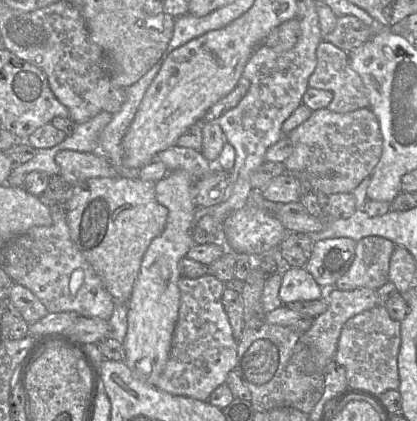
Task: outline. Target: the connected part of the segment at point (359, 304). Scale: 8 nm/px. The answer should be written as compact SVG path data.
M333 287L325 291L326 291L326 299L328 301L327 310L323 314L316 317L313 320L313 323L310 326L310 328L304 334L302 334L302 341L309 348L309 351L312 356L312 361L317 366L317 368L320 369L320 371L324 371L324 378L325 378L325 368L329 365L329 363L334 361L334 357L337 350L337 344L343 325L346 323L348 319L352 318L353 316L362 313L364 311L370 310L378 305L377 293L376 290L373 289L359 288L352 291L341 291Z

